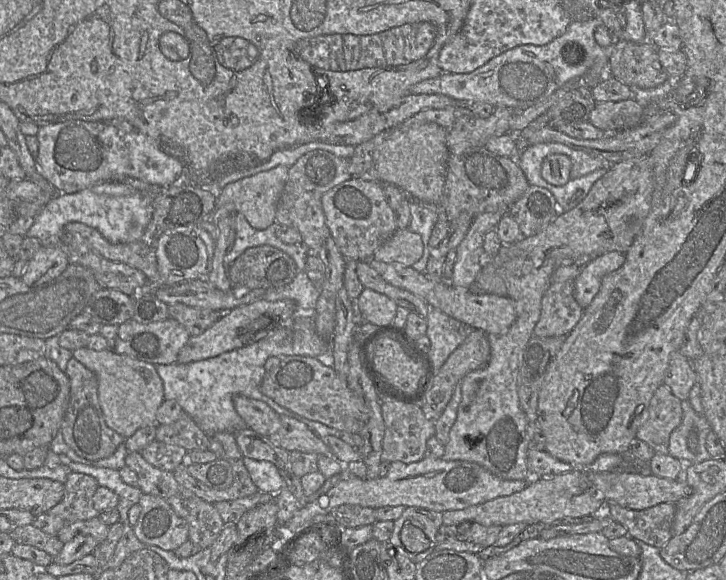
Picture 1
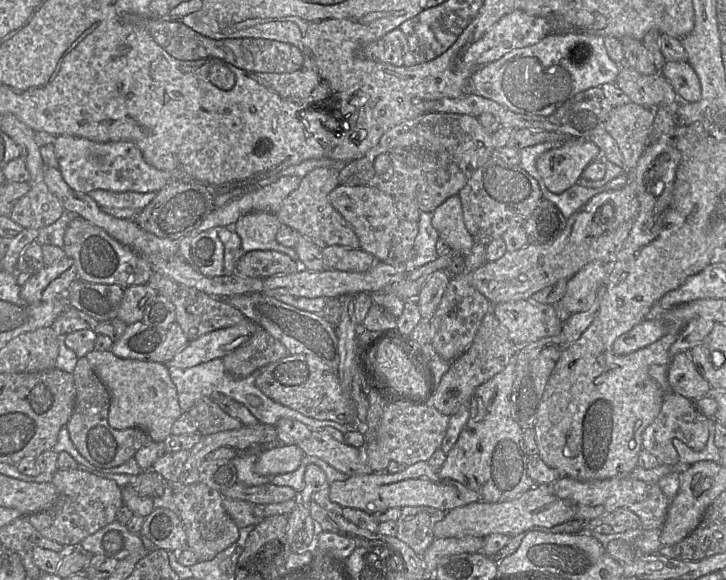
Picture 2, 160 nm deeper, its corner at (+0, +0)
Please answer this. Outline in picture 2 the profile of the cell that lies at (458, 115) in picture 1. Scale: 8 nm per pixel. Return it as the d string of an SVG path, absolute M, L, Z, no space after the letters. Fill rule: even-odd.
M427 112L414 119L402 122L391 129L389 129L379 140L378 144L372 147L364 157L352 160L346 164L346 166L339 171L338 181L341 185L347 186L369 186L376 188L381 192L388 194L390 196L407 196L412 199L417 207L423 212L433 212L438 206L440 206L447 198L458 195L459 191L465 186L467 181L470 179L472 174L480 166L484 165L493 156L493 142L492 134L488 133L483 126L478 122L475 116L467 114L457 114L457 113L446 113L446 112ZM383 153L389 153L391 156L391 166L386 173L383 175L376 174L374 170L374 161L377 156Z

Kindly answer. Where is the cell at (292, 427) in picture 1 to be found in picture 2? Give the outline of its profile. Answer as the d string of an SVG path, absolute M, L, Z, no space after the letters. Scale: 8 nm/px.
M311 428L311 435L297 444L306 456L316 456L349 476L374 473L361 449L339 442L316 429Z

